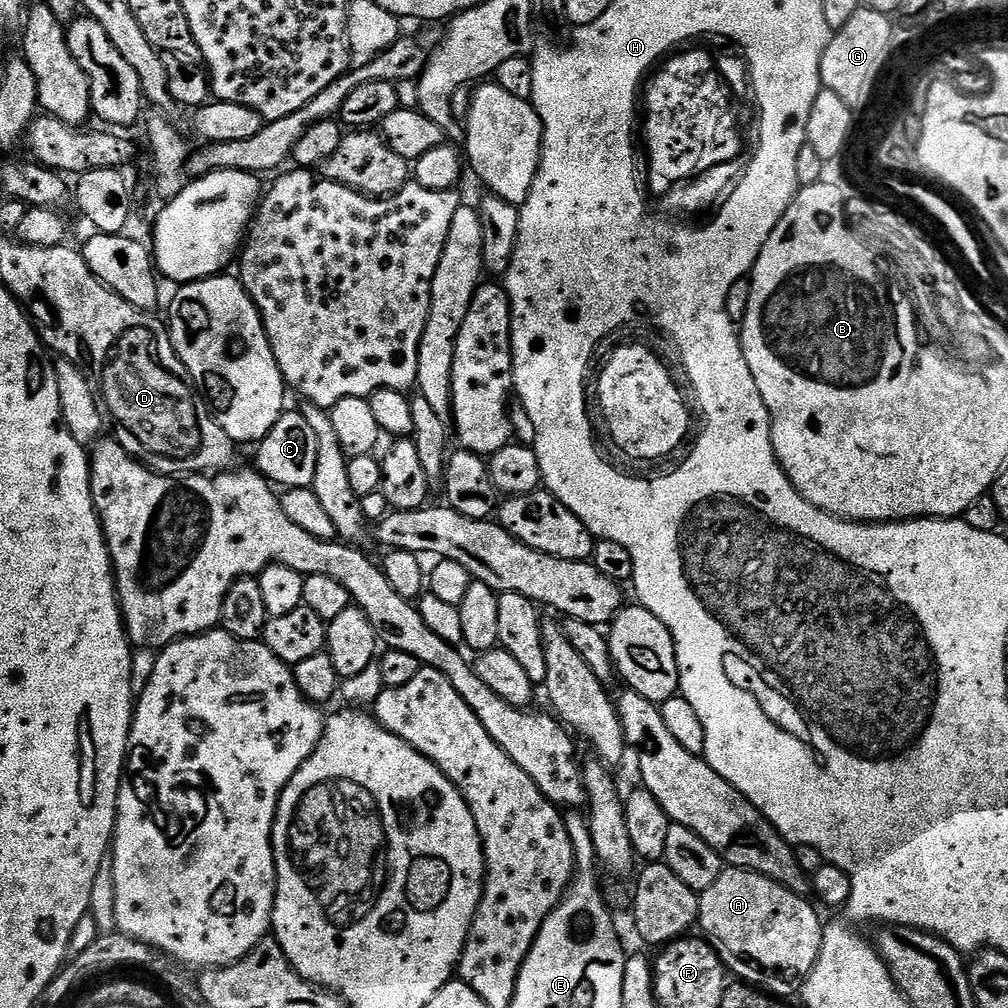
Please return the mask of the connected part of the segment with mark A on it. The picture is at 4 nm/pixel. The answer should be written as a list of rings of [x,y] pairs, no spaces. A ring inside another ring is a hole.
[[[728,866],[718,878],[718,882],[714,882],[710,890],[699,893],[698,899],[698,928],[701,928],[699,931],[720,955],[725,969],[733,977],[741,976],[741,981],[759,986],[765,993],[777,998],[789,998],[788,996],[794,995],[795,992],[797,995],[803,989],[804,983],[808,981],[808,976],[818,962],[825,930],[825,925],[820,924],[819,914],[807,904],[809,901],[805,897],[796,895],[762,874]]]

